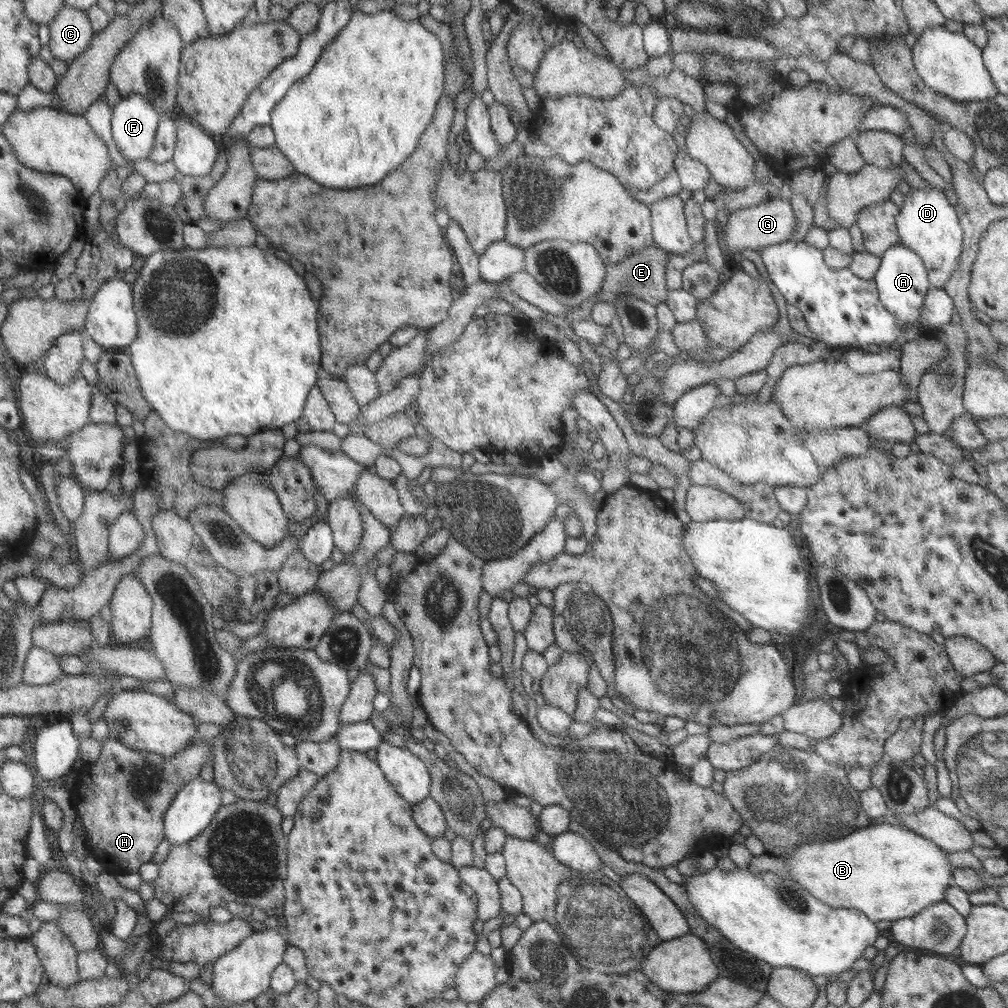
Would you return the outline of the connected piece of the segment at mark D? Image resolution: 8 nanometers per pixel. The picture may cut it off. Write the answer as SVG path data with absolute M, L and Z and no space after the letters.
M936 187L907 189L904 204L895 221L901 244L918 253L924 260L928 268L928 283L932 287L943 289L952 272L958 268L959 256L963 250L963 229L955 206L950 204L944 192Z

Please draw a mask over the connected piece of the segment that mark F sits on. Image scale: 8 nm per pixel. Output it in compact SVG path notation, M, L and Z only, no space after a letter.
M140 94L121 98L112 108L111 130L114 143L124 159L131 162L149 159L152 150L155 150L159 121L163 117Z

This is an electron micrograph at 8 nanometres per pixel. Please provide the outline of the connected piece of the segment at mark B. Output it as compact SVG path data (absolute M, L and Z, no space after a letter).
M890 823L856 829L856 832L840 840L800 844L788 857L782 858L787 860L788 878L798 882L798 885L812 893L816 899L831 905L832 908L859 910L876 922L895 921L918 915L931 904L946 900L948 888L955 885L952 879L954 868L935 841L920 836L912 829L904 829Z

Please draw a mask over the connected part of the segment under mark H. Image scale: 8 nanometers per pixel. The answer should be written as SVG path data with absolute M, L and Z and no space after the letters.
M106 738L102 742L102 752L92 764L90 774L88 768L83 766L82 772L79 772L78 802L74 808L78 810L80 821L84 825L88 852L95 858L106 856L110 862L134 870L152 861L158 844L166 835L168 807L174 802L184 783L199 776L202 765L212 754L212 744L210 740L201 738L174 756L162 756L160 753L133 749L118 739Z

